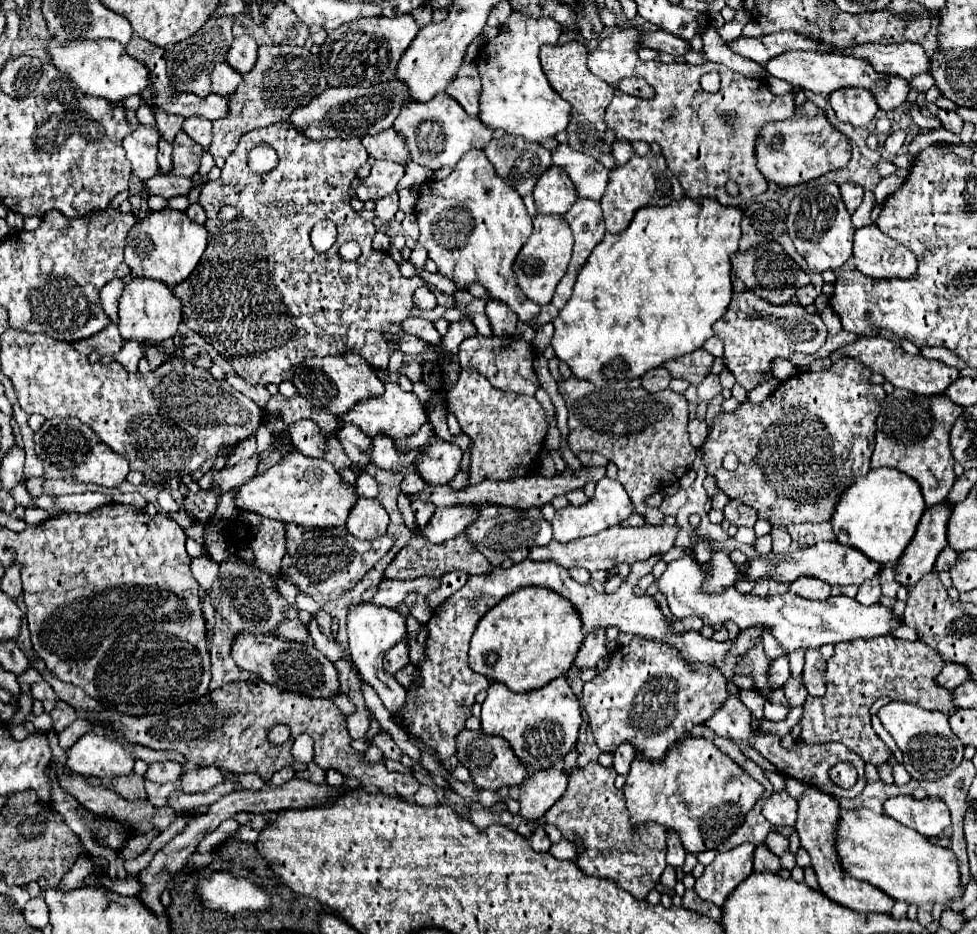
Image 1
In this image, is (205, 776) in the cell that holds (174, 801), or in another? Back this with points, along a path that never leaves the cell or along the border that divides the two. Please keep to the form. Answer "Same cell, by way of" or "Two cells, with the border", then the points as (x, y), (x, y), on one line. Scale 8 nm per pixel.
Two cells, with the border (179, 790), (182, 790), (184, 793), (206, 792), (216, 787), (216, 785), (219, 785), (220, 783), (223, 783), (225, 781)

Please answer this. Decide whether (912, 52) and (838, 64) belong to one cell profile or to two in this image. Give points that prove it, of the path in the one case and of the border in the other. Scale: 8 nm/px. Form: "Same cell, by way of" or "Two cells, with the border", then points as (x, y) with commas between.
Two cells, with the border (843, 53), (867, 59), (878, 73), (900, 76), (908, 81)

